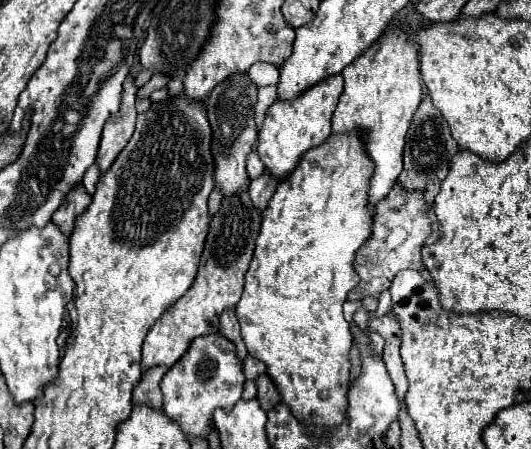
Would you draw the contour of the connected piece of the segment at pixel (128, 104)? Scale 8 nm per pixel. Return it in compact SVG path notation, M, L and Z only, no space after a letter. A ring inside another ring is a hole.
M129 75L123 87L125 91L123 91L121 109L117 117L113 117L103 129L103 137L101 137L101 145L97 153L97 163L101 167L101 173L111 167L111 163L115 161L115 157L121 153L121 149L127 145L127 141L131 139L135 131L135 117L137 117L135 95L139 91L139 87L135 85L135 77Z

